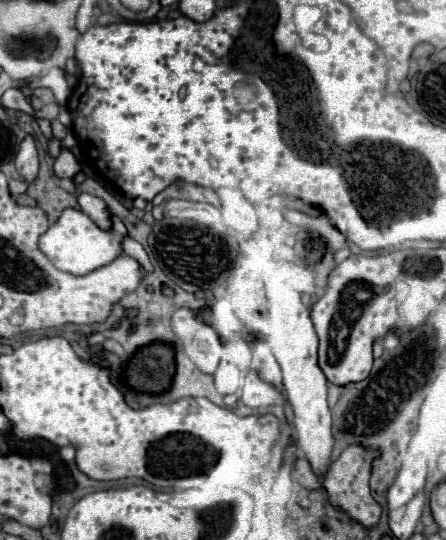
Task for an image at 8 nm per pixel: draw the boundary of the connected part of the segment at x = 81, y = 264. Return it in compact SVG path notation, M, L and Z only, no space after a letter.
M65 208L59 220L39 238L39 250L55 264L55 268L81 276L89 274L101 266L113 262L119 254L123 254L123 240L129 236L127 226L121 218L111 214L111 230L101 230L85 212L75 208Z

